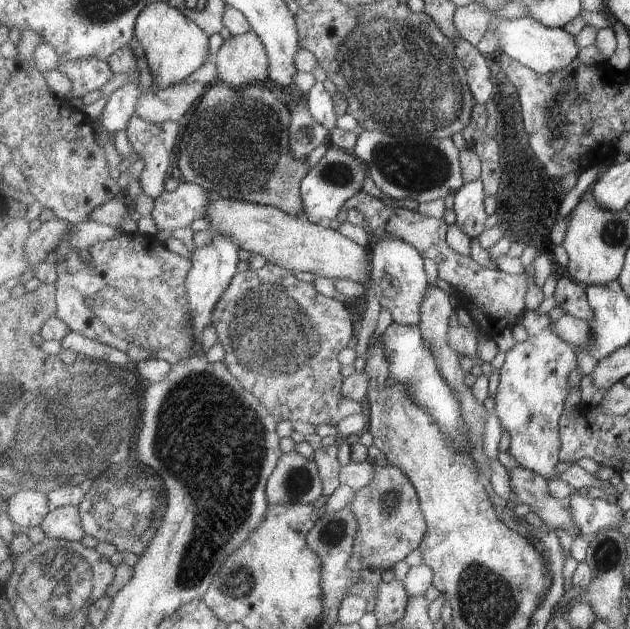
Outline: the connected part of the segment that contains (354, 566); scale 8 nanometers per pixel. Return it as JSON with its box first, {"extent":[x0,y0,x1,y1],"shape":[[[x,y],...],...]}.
{"extent":[348,463,429,573],"shape":[[[390,463],[385,467],[377,465],[376,469],[373,482],[355,492],[354,501],[350,503],[359,519],[359,533],[348,565],[351,570],[360,573],[372,568],[382,572],[392,570],[398,561],[404,561],[414,549],[419,549],[429,528],[411,479]]]}

